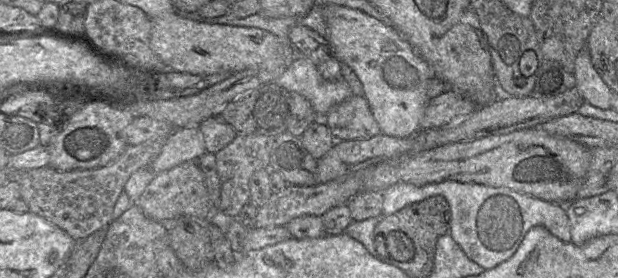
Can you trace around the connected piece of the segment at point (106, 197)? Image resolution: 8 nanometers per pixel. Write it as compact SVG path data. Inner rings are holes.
M165 140L128 145L116 160L102 168L59 171L45 166L20 172L20 198L28 205L29 212L55 224L76 242L81 241L114 221L114 207L126 182L133 173L151 164L160 154Z

